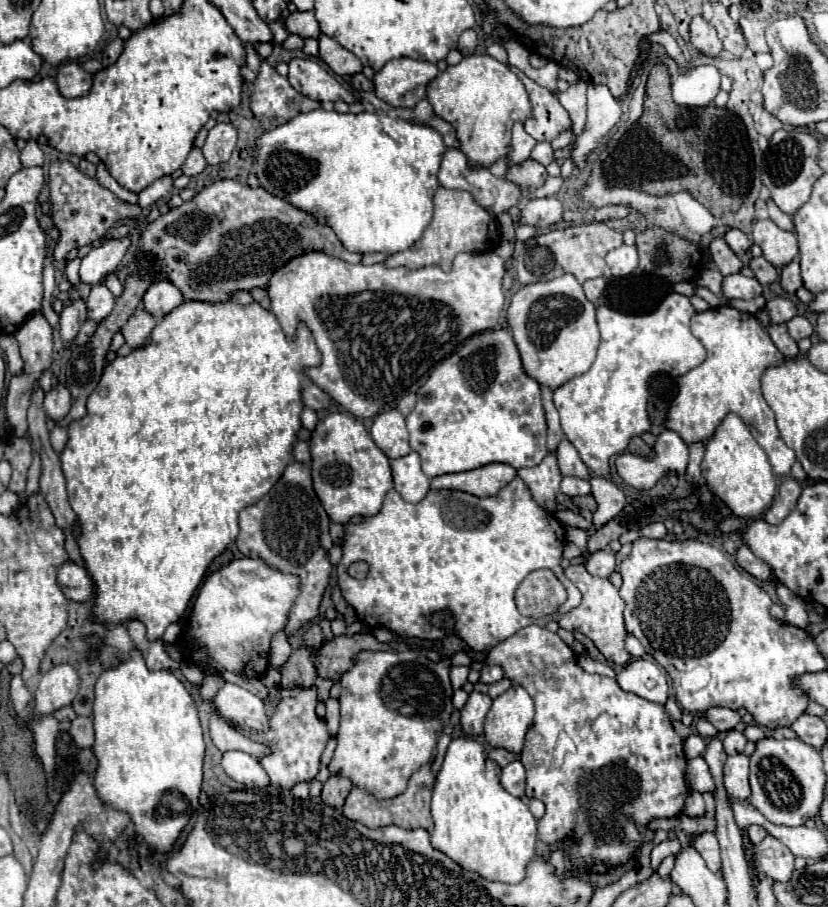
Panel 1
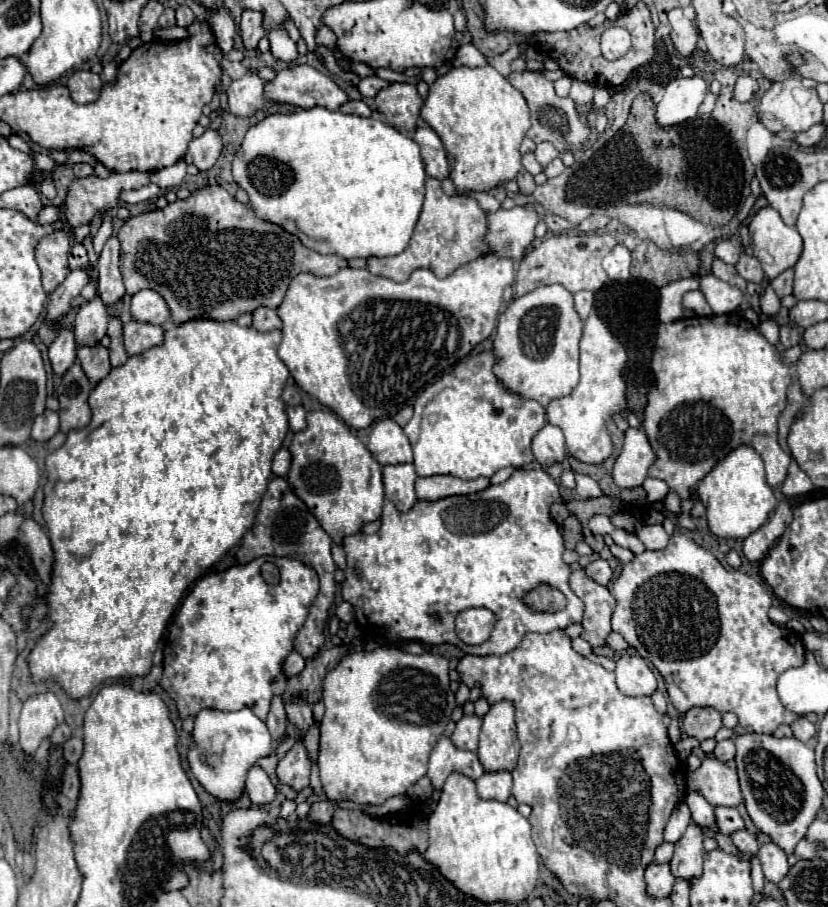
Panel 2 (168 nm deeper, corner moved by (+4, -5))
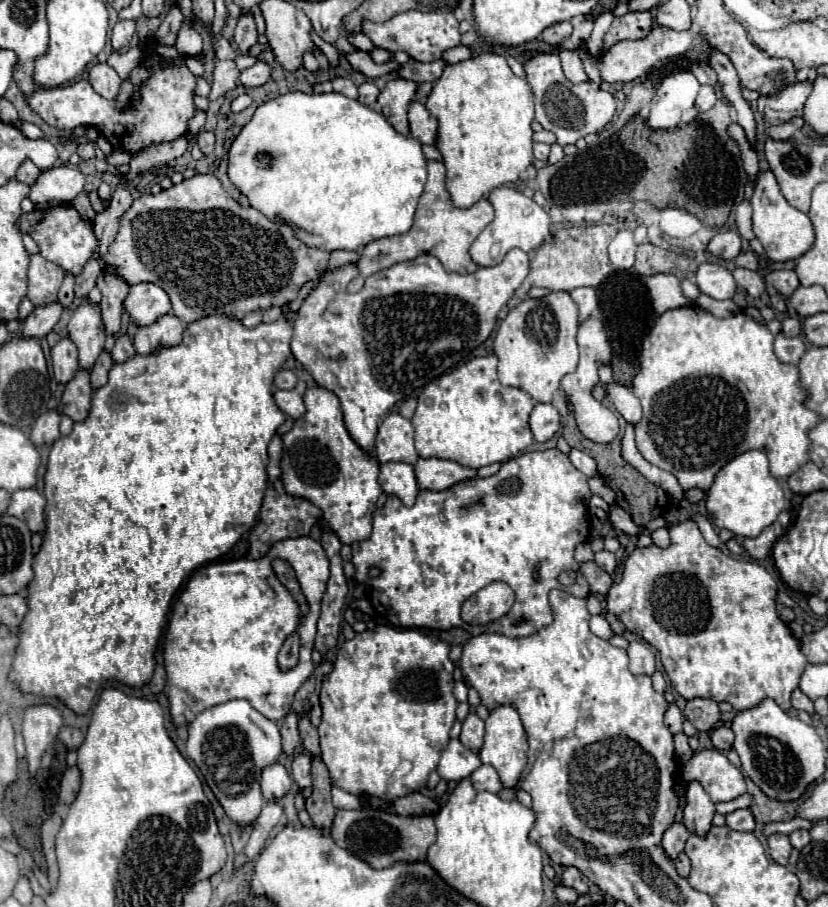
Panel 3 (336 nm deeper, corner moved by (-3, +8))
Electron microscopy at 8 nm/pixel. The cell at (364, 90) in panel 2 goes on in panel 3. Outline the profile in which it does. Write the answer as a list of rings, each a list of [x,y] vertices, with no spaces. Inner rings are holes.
[[[409,61],[401,65],[397,71],[403,79],[423,83],[423,81],[437,81],[445,69],[445,61],[431,61],[431,63],[419,63],[419,61]]]

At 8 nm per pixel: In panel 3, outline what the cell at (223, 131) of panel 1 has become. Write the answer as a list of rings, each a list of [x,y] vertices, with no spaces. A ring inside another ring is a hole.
[[[211,131],[197,133],[197,145],[203,151],[203,155],[209,155],[213,151],[213,145],[215,145],[215,135]]]

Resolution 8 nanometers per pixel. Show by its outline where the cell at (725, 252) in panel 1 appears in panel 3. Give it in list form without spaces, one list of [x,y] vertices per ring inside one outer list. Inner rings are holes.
[[[737,267],[735,273],[733,273],[737,285],[741,285],[751,297],[761,297],[763,291],[765,291],[765,283],[763,279],[755,273],[755,271],[749,271],[749,269],[741,269]]]

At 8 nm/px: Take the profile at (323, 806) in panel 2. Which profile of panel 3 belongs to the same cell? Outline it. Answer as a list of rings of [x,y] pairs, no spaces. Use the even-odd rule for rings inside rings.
[[[315,757],[313,761],[313,795],[305,801],[307,813],[317,829],[321,829],[325,835],[329,833],[329,827],[335,817],[335,807],[331,803],[331,781],[329,771],[325,763]]]

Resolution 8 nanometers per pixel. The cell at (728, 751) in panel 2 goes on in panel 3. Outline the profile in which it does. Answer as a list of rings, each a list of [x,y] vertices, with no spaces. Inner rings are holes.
[[[717,727],[717,729],[713,731],[713,735],[711,735],[711,743],[713,743],[713,747],[719,749],[719,751],[729,751],[729,749],[733,747],[733,739],[735,739],[735,735],[733,735],[733,731],[727,729],[727,727]]]

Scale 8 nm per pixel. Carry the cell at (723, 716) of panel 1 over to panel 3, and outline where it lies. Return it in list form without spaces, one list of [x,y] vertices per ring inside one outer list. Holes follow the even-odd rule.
[[[691,699],[691,701],[687,701],[683,715],[697,731],[709,731],[721,719],[717,701],[713,701],[713,699]]]

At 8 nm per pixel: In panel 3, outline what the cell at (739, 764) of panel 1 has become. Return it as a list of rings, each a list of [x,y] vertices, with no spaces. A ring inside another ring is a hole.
[[[703,749],[701,753],[695,753],[683,765],[683,779],[687,783],[699,781],[715,803],[731,801],[747,791],[741,769],[731,765],[727,755],[719,749]]]

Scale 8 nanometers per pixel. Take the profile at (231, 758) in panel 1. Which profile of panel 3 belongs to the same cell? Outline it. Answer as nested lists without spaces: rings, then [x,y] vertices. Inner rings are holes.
[[[273,763],[261,773],[261,789],[267,801],[279,801],[291,787],[291,775],[281,763]]]

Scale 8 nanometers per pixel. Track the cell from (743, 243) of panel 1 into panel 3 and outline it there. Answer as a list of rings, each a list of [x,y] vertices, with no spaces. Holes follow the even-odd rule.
[[[719,231],[709,241],[707,251],[719,259],[735,259],[741,251],[741,237],[737,231]]]

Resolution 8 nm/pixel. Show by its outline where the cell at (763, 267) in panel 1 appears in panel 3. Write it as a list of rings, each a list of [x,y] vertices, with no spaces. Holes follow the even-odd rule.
[[[741,251],[741,253],[735,257],[735,265],[755,271],[757,265],[759,265],[759,261],[757,261],[757,255],[755,255],[753,251]]]

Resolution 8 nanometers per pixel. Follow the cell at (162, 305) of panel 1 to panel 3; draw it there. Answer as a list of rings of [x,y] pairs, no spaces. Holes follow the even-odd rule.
[[[137,283],[129,287],[129,295],[123,301],[123,309],[129,313],[131,323],[143,327],[157,321],[157,317],[171,313],[171,301],[159,285]]]

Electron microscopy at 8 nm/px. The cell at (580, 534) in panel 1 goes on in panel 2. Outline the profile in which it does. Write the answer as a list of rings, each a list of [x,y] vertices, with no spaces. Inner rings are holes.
[[[598,558],[598,560],[594,560],[594,562],[590,562],[590,564],[586,566],[586,574],[588,574],[588,578],[592,578],[594,582],[606,586],[606,584],[610,582],[610,578],[612,578],[612,568],[608,566],[606,560]]]

